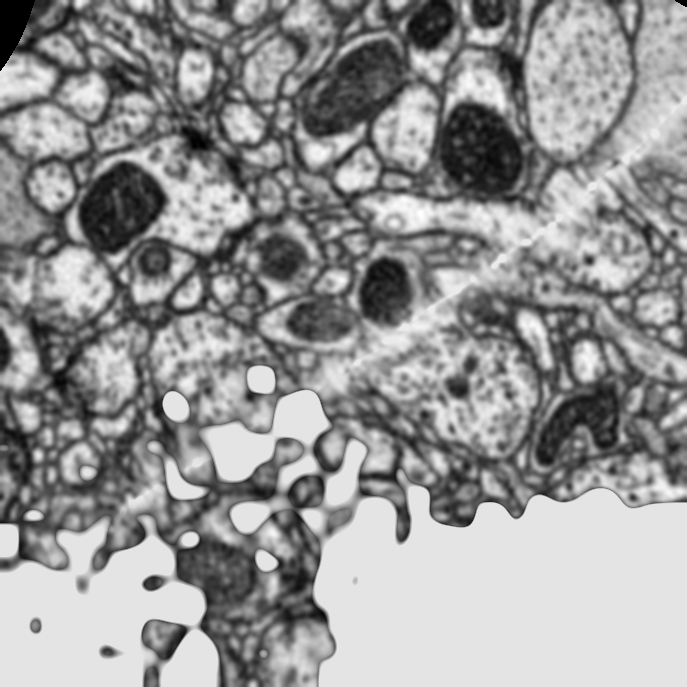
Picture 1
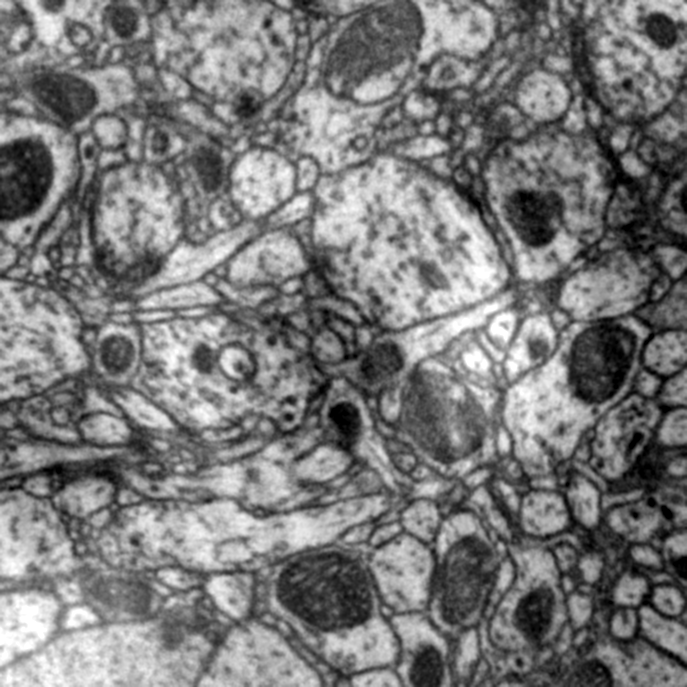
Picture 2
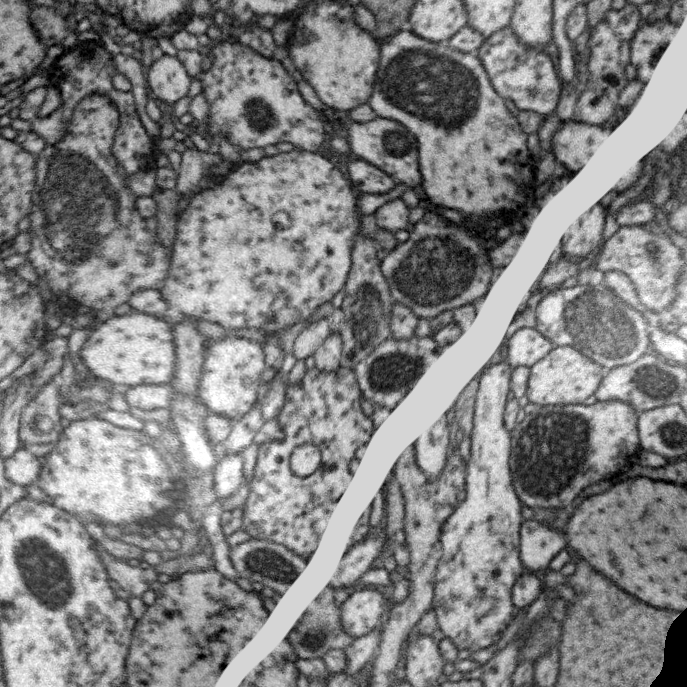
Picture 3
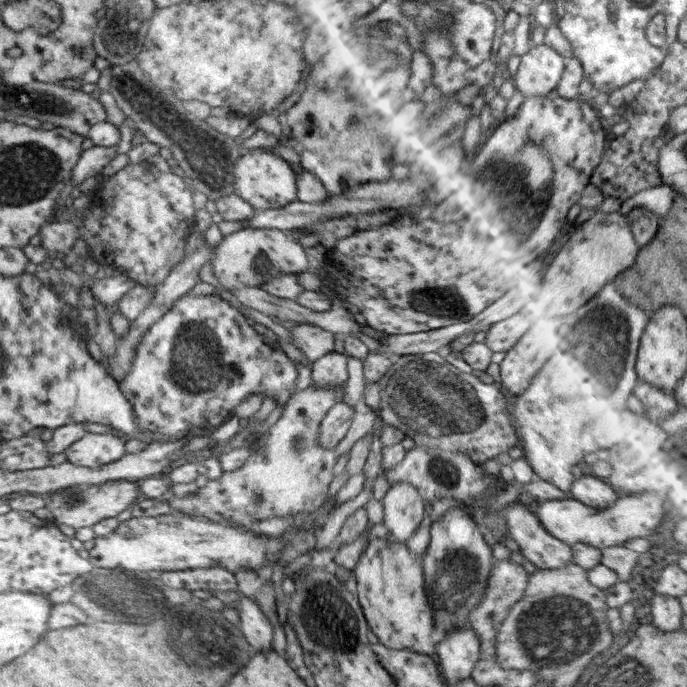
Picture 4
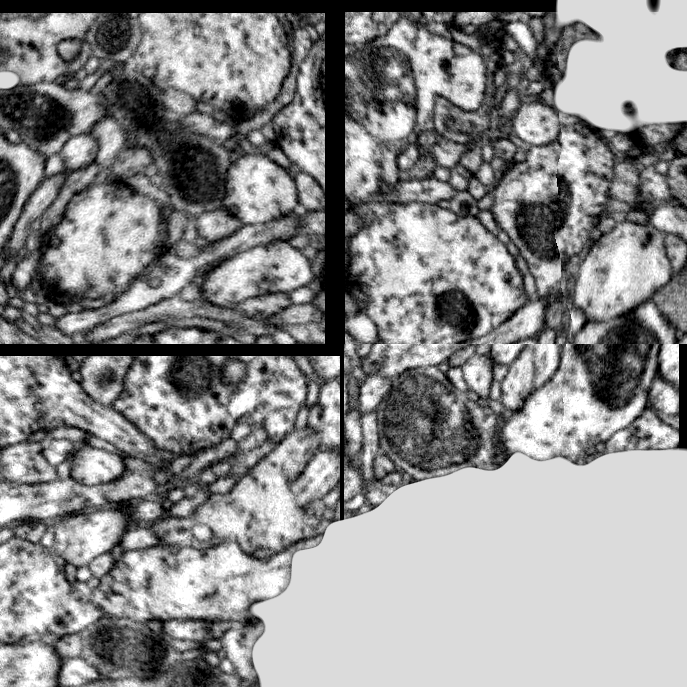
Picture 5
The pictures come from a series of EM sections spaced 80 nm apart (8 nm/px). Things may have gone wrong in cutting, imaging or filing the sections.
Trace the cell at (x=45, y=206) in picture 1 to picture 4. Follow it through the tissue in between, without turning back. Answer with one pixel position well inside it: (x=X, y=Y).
(x=663, y=351)

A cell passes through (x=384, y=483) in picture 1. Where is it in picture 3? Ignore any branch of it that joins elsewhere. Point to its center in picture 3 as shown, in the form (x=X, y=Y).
(x=191, y=344)

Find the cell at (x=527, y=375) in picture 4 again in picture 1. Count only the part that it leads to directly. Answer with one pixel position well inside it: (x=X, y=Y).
(x=158, y=269)

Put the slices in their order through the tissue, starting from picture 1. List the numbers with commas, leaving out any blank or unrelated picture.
1, 3, 2, 5, 4

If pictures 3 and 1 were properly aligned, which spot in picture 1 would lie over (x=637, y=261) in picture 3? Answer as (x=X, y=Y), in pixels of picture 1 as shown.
(x=272, y=63)

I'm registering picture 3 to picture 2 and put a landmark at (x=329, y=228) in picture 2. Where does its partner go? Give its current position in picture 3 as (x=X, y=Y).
(x=233, y=300)

